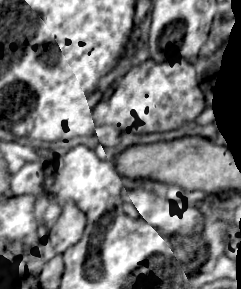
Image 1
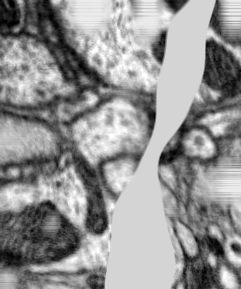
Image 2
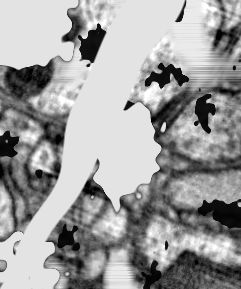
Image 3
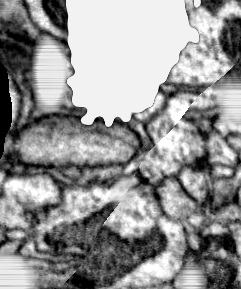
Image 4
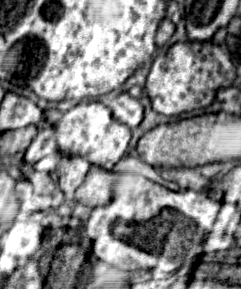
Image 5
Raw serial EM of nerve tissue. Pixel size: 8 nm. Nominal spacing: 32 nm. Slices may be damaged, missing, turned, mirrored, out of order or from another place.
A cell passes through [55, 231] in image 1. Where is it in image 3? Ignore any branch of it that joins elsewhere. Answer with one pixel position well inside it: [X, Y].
[112, 227]

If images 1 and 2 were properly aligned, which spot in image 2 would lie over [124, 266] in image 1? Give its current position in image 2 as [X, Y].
[71, 215]

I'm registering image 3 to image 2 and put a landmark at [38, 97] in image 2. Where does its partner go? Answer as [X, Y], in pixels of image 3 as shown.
[190, 149]

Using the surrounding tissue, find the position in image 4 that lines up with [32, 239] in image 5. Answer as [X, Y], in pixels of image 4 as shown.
[240, 245]

